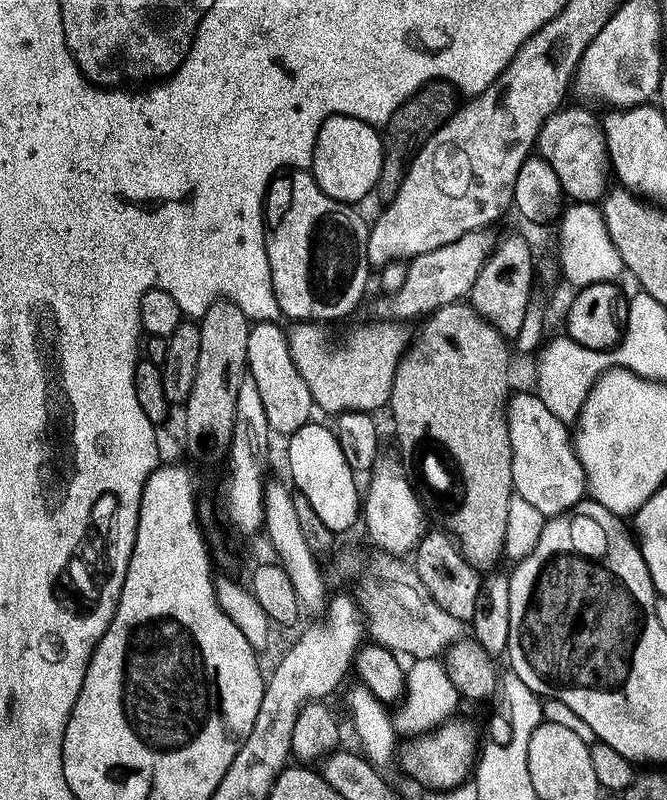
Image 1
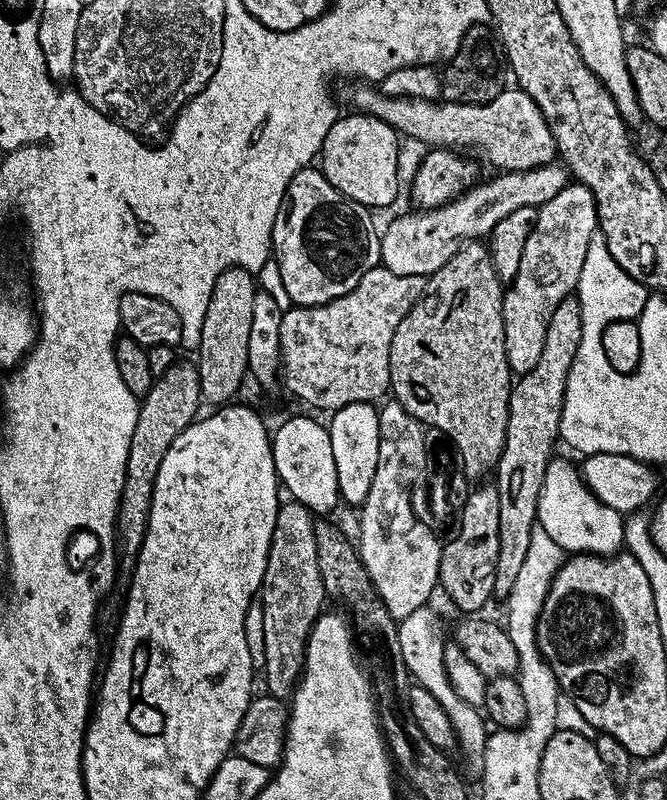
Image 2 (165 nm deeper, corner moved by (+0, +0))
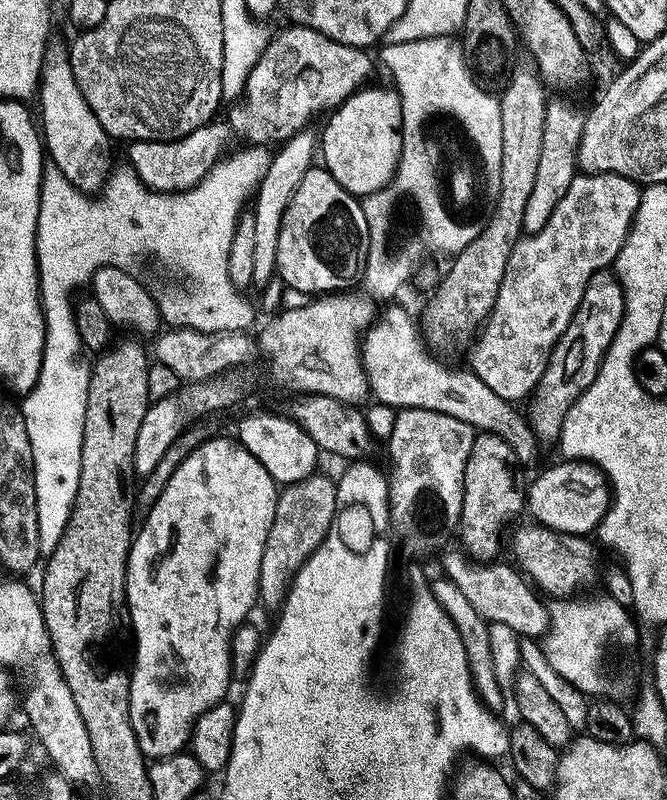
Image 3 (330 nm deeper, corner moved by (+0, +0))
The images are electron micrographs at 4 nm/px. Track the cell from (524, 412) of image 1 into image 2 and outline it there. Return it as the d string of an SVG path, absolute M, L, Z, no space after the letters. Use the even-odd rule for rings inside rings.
M553 457L539 491L537 525L568 554L615 555L624 545L623 513L606 506L584 484L583 475L568 460Z

